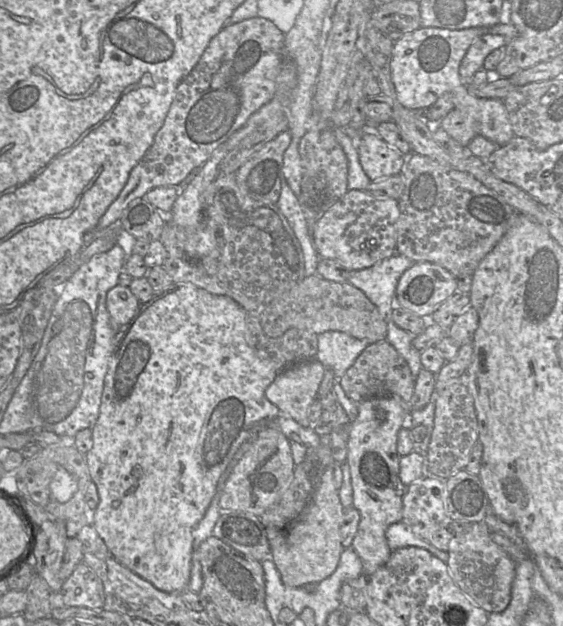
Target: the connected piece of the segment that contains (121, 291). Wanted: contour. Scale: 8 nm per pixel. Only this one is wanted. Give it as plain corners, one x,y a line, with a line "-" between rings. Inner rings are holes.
117,284
110,289
106,296
106,306
114,328
126,332
136,317
140,304
129,287

